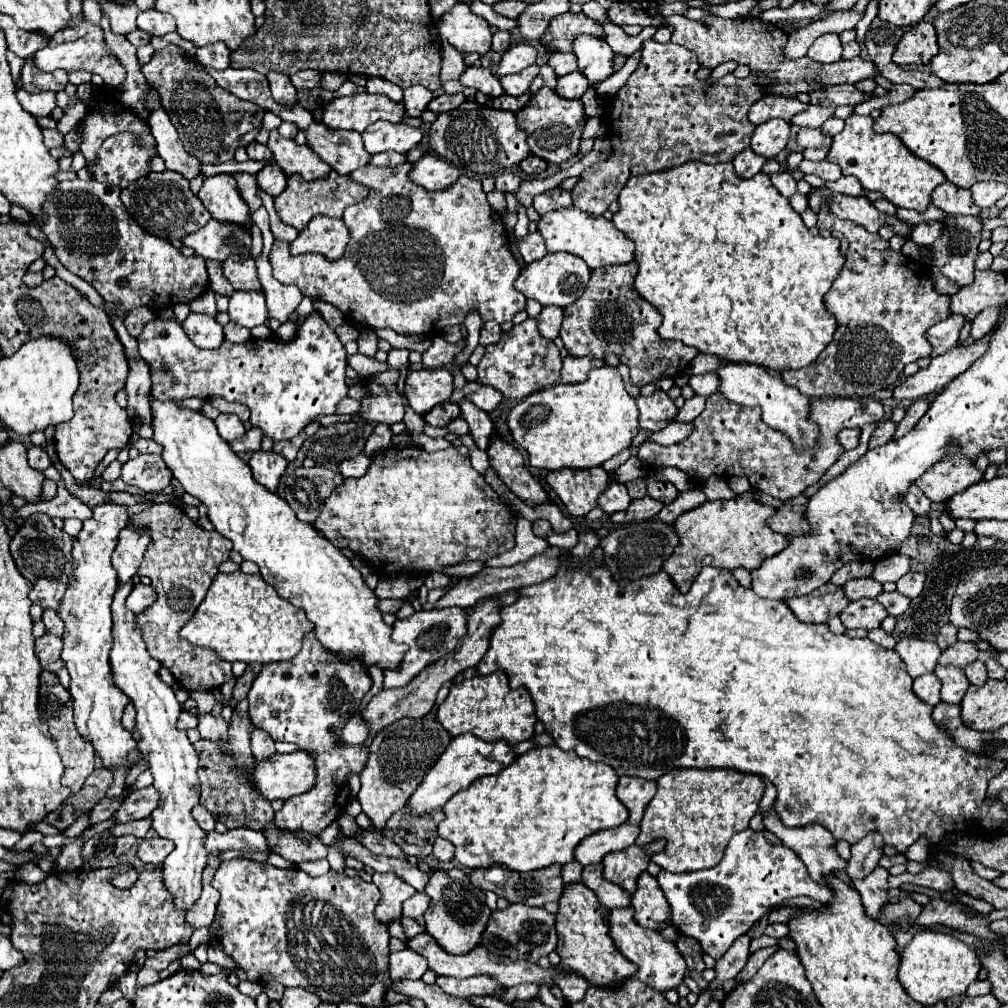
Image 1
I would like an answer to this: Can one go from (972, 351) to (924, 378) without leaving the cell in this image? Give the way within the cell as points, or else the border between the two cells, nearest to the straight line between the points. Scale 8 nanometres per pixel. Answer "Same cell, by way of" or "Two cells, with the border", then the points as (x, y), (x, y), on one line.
Same cell, by way of (948, 370)

